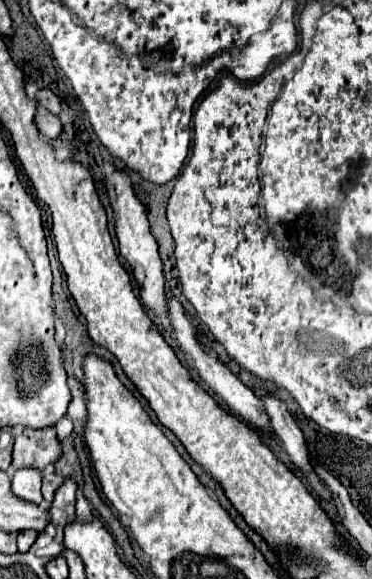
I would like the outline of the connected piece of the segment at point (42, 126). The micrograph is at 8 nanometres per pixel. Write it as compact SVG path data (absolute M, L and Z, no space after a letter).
M38 105L38 109L36 109L34 123L36 123L40 135L46 137L46 139L56 139L60 135L60 131L62 131L60 119L56 115L48 113L48 109L44 109L42 105Z

